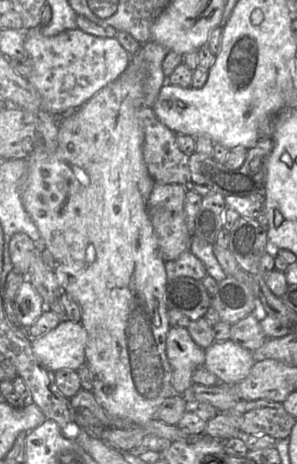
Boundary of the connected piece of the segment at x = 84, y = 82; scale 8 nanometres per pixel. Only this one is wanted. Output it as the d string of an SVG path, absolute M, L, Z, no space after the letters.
M79 28L52 37L43 36L39 30L26 31L24 48L33 63L32 72L27 80L40 94L43 110L55 116L64 116L81 108L103 88L117 80L131 61L131 56L116 38L96 37Z

